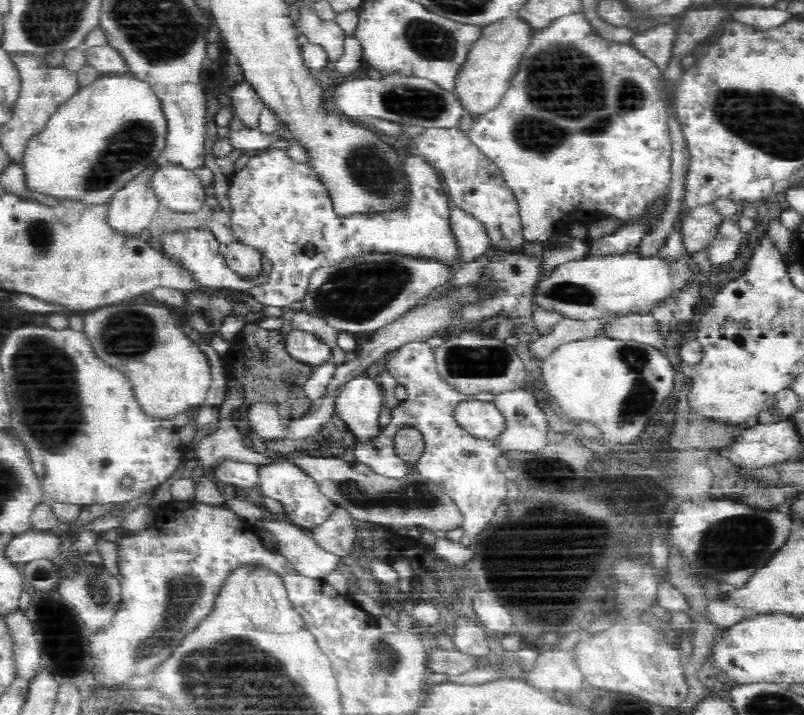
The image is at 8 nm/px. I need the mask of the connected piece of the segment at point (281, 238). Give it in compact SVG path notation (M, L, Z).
M265 149L252 153L244 160L229 177L227 196L232 208L231 225L240 242L262 254L269 273L266 284L260 280L242 282L241 278L235 276L227 268L221 244L204 227L188 234L178 232L162 236L162 251L182 259L184 265L196 275L196 281L204 286L243 295L250 293L262 306L281 309L304 298L309 276L314 269L362 254L395 254L413 260L429 260L445 266L454 274L467 262L462 255L462 245L452 230L450 204L442 189L440 176L421 157L404 156L404 159L404 170L412 185L410 206L390 216L374 218L336 216L313 172L305 164L290 160L284 150Z

